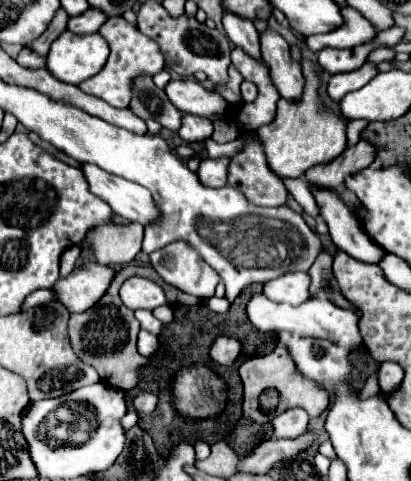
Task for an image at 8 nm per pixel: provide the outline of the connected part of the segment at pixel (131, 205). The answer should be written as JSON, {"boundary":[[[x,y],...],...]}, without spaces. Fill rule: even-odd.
{"boundary":[[[80,164],[80,170],[84,172],[92,194],[102,198],[114,210],[114,214],[130,222],[140,222],[142,226],[160,216],[146,188],[140,188],[138,184],[118,178],[114,174],[108,174],[96,164]]]}

